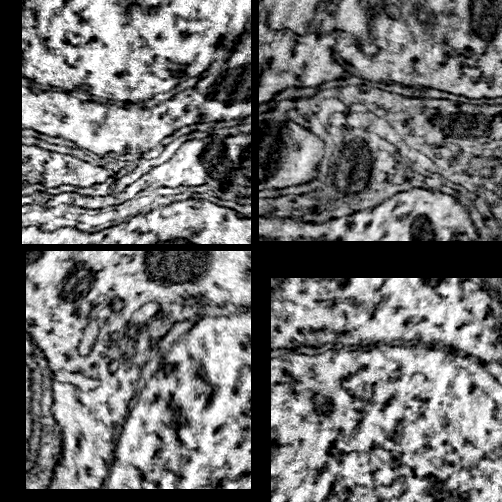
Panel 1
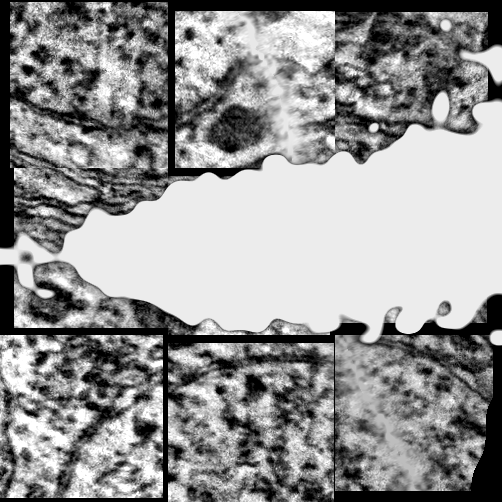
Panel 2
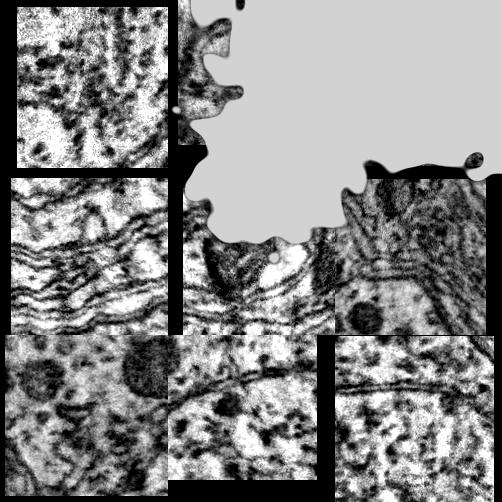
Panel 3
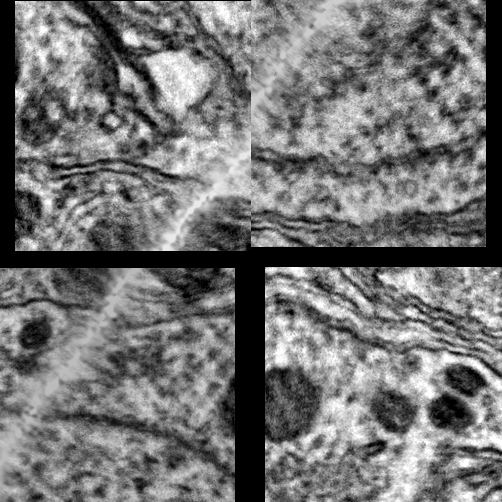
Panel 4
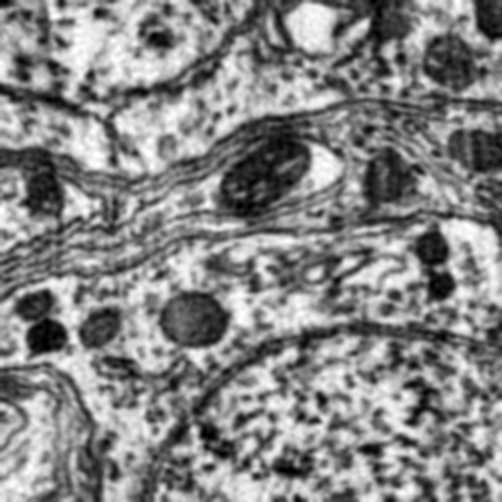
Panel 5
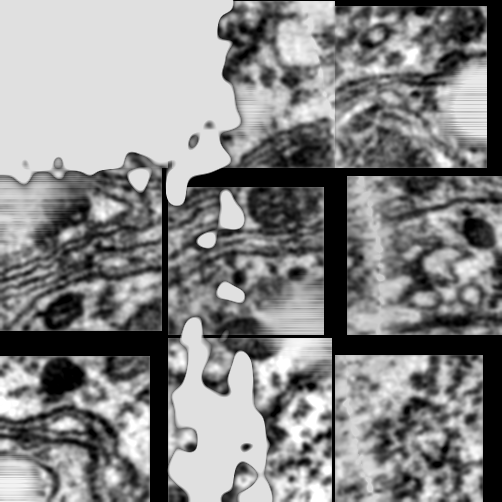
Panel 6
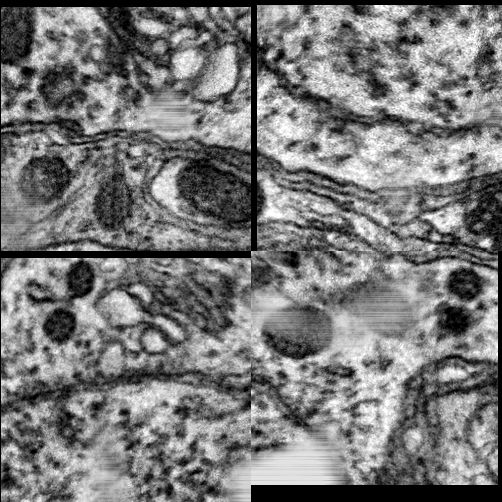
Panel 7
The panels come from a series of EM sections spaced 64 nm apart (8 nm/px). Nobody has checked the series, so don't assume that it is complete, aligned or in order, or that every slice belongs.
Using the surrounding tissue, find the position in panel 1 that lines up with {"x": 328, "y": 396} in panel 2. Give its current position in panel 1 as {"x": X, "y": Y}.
{"x": 347, "y": 389}

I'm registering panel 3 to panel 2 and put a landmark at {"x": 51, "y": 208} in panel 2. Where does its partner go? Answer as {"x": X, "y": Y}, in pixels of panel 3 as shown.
{"x": 21, "y": 300}

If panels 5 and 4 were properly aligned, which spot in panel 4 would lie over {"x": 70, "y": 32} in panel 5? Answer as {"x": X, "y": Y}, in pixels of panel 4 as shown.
{"x": 359, "y": 100}

